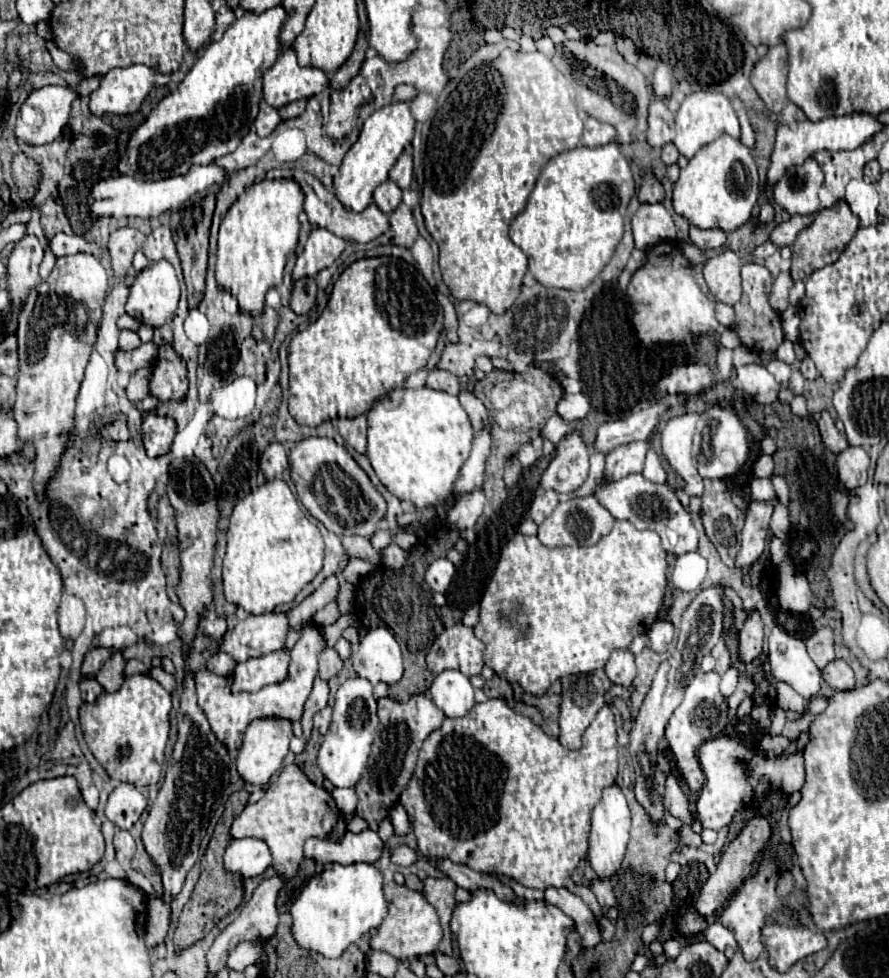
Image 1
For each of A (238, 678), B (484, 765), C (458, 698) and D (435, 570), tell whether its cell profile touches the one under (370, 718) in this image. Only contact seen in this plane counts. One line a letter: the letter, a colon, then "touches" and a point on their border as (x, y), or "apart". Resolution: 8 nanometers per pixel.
A: apart
B: apart
C: apart
D: apart

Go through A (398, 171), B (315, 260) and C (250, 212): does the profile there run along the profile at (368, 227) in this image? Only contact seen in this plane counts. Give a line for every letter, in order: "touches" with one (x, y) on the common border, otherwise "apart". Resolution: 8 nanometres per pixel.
A: apart
B: touches (330, 231)
C: touches (297, 184)

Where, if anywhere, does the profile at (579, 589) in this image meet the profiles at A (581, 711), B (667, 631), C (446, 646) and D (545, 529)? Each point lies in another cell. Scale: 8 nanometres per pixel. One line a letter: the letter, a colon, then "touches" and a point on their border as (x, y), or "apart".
A: touches (578, 673)
B: touches (652, 621)
C: touches (483, 642)
D: touches (574, 545)

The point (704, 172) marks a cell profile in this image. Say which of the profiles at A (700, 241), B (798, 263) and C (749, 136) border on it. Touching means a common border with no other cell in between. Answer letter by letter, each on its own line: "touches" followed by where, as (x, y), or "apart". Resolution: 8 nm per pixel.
A: touches (708, 228)
B: apart
C: touches (744, 144)

